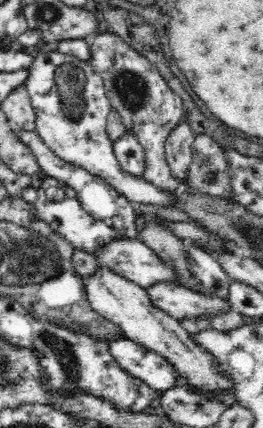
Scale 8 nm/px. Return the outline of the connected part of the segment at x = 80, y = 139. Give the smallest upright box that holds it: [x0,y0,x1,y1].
[25,51,171,207]

